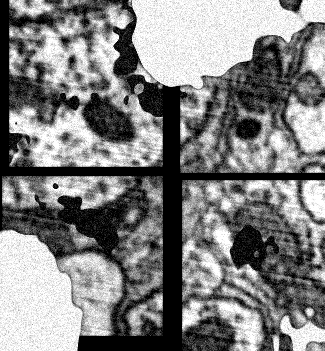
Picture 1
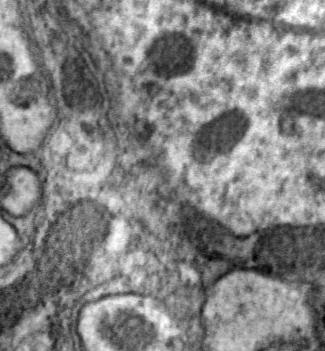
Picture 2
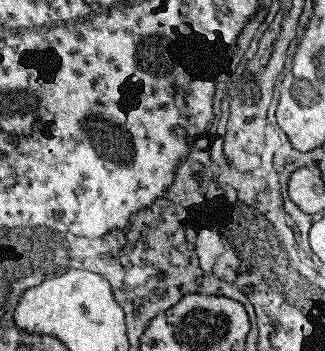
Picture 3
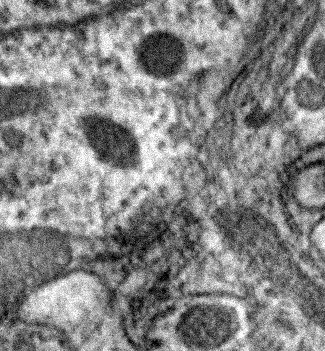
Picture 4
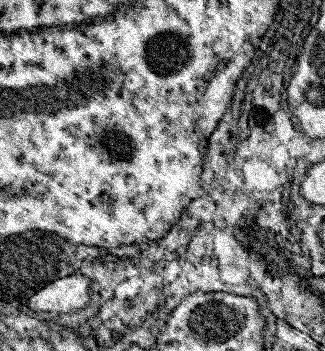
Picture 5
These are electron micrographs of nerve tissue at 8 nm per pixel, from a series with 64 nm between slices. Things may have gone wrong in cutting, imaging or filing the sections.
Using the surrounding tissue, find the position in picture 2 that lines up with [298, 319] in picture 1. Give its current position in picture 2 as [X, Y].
[45, 315]

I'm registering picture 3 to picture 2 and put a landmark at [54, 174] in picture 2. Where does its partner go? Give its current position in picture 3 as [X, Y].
[270, 174]

